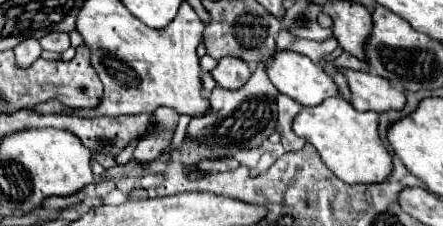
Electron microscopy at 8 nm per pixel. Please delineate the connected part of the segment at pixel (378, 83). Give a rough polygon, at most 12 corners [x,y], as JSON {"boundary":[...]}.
{"boundary":[[335,68],[357,110],[401,110],[403,90],[381,76]]}

